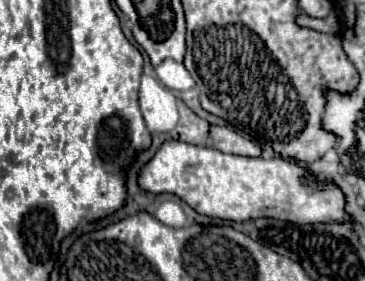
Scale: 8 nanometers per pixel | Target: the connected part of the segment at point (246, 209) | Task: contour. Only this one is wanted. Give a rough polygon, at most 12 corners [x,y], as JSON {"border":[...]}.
{"border":[[166,140],[138,186],[198,214],[342,222],[338,186],[282,158]]}

